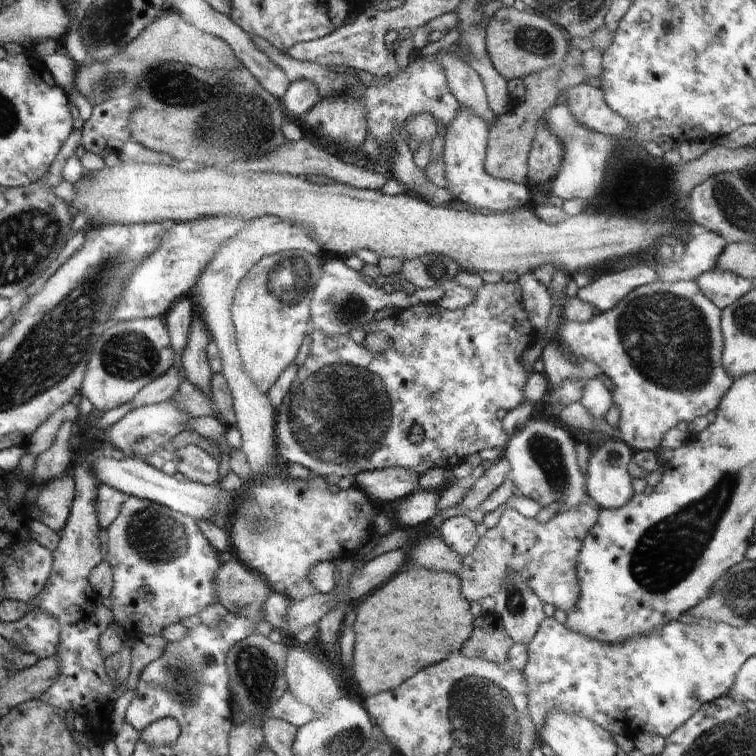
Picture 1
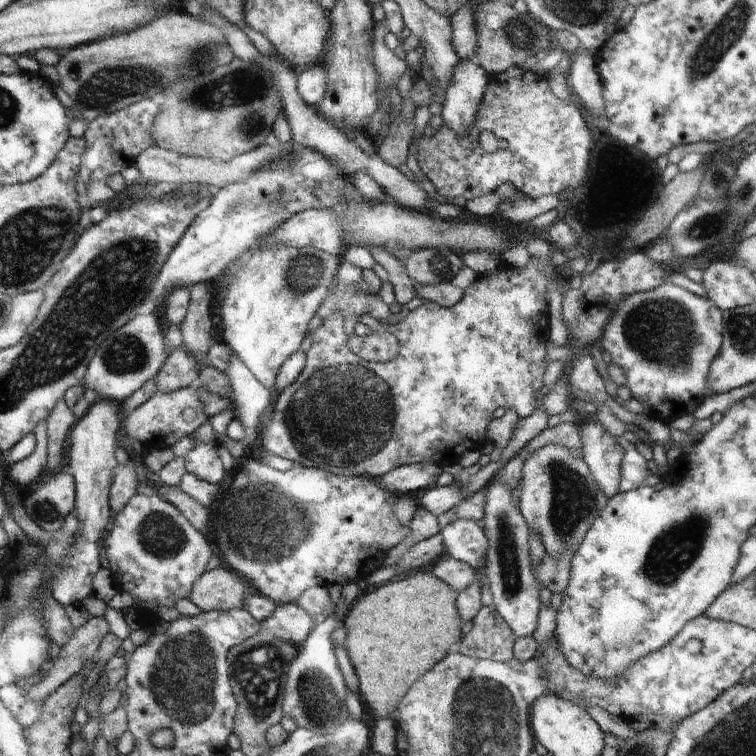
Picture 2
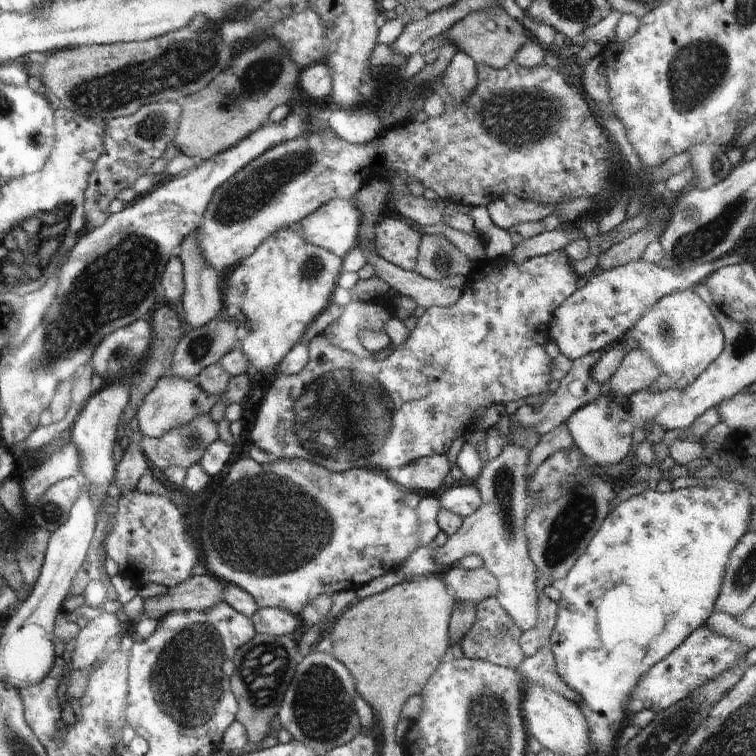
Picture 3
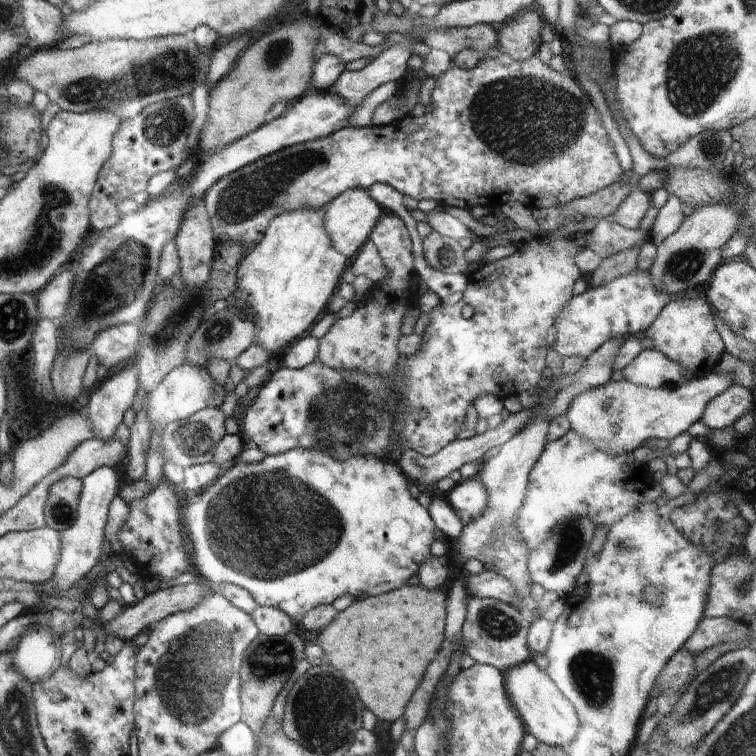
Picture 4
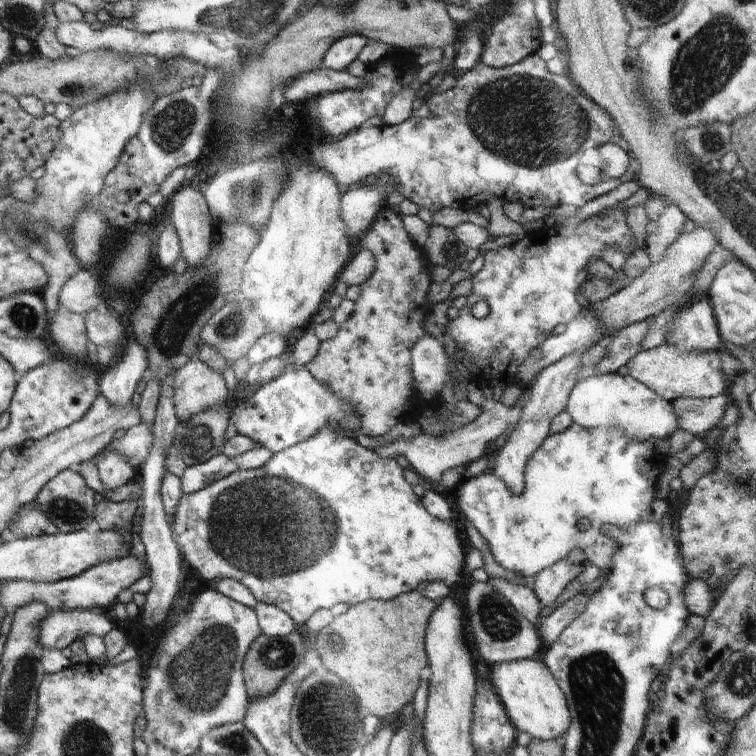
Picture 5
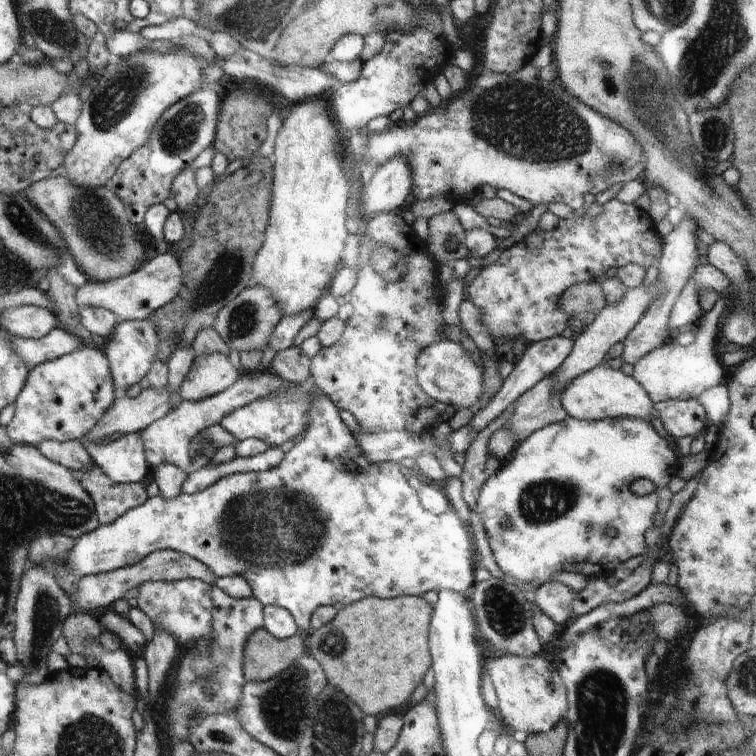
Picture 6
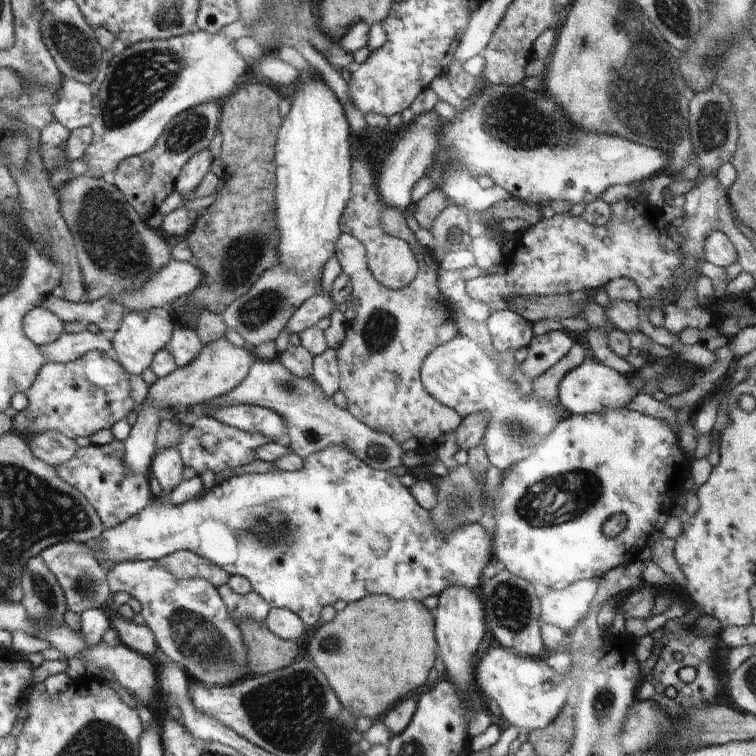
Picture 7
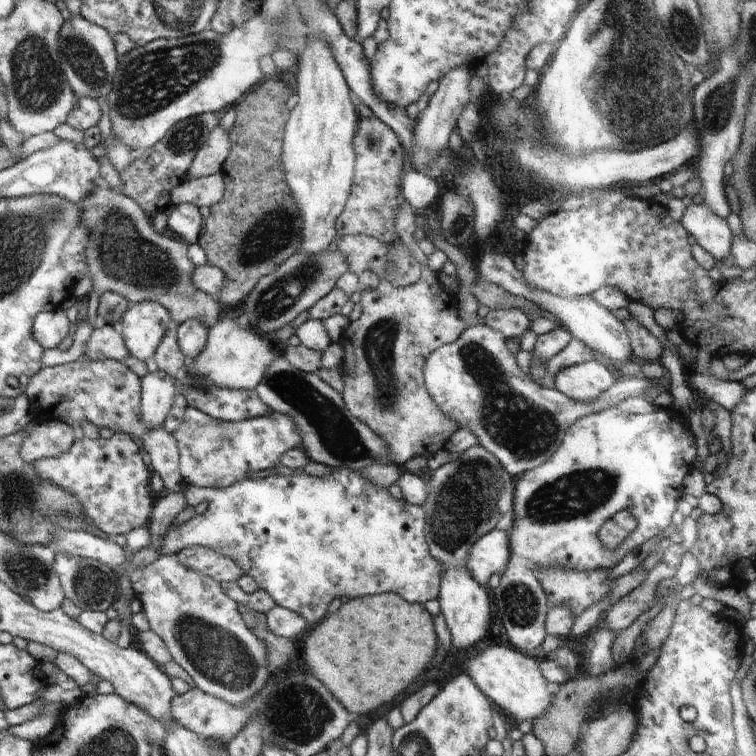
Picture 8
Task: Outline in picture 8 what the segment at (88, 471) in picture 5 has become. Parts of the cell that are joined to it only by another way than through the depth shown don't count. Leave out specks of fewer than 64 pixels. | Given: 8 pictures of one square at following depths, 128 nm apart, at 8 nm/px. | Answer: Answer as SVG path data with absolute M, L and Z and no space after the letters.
M42 421L28 429L28 436L20 448L20 456L24 462L33 464L40 458L60 456L62 452L68 452L75 440L75 431L68 423Z

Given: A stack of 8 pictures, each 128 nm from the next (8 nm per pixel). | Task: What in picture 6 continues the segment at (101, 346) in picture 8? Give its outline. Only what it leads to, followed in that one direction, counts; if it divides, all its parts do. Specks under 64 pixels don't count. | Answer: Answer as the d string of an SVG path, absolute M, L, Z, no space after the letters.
M61 327L48 332L44 338L12 338L10 344L14 344L14 348L25 358L29 369L77 351L80 347L90 346L80 335L70 333Z

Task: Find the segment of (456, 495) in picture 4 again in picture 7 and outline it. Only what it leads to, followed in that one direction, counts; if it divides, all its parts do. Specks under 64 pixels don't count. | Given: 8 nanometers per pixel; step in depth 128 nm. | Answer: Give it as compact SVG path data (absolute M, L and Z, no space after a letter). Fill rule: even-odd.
M618 408L610 412L598 412L598 414L570 414L564 420L558 423L552 434L546 438L544 444L540 444L530 456L522 458L518 464L510 466L506 472L503 472L500 488L496 491L489 489L487 492L491 509L494 515L495 526L493 527L492 547L494 548L493 557L495 562L502 562L508 572L514 576L520 576L532 586L548 586L550 588L568 586L569 584L581 580L597 580L603 577L609 570L616 566L626 566L632 560L640 558L640 552L652 544L652 535L656 531L660 532L662 526L671 517L670 512L675 504L677 497L684 492L688 479L691 477L692 459L684 452L680 446L678 433L666 420L654 418L634 412L629 408ZM623 515L626 518L626 528L614 538L602 534L603 525L612 516Z

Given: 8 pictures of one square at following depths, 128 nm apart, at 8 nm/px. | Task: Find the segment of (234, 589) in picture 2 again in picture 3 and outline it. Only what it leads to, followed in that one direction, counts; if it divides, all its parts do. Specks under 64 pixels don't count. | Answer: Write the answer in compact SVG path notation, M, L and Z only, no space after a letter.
M212 574L191 576L168 594L148 598L144 604L144 616L160 620L169 612L204 612L219 601L224 601L225 583Z

